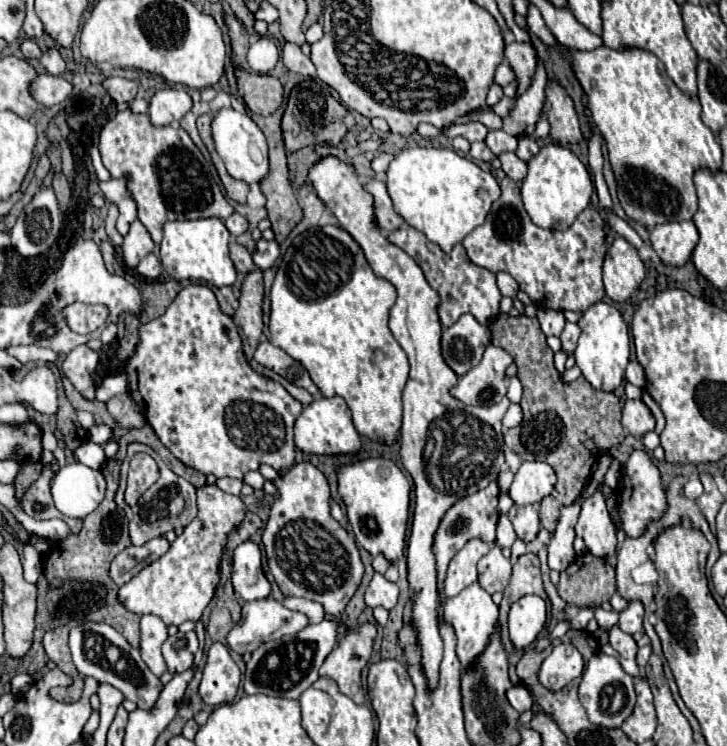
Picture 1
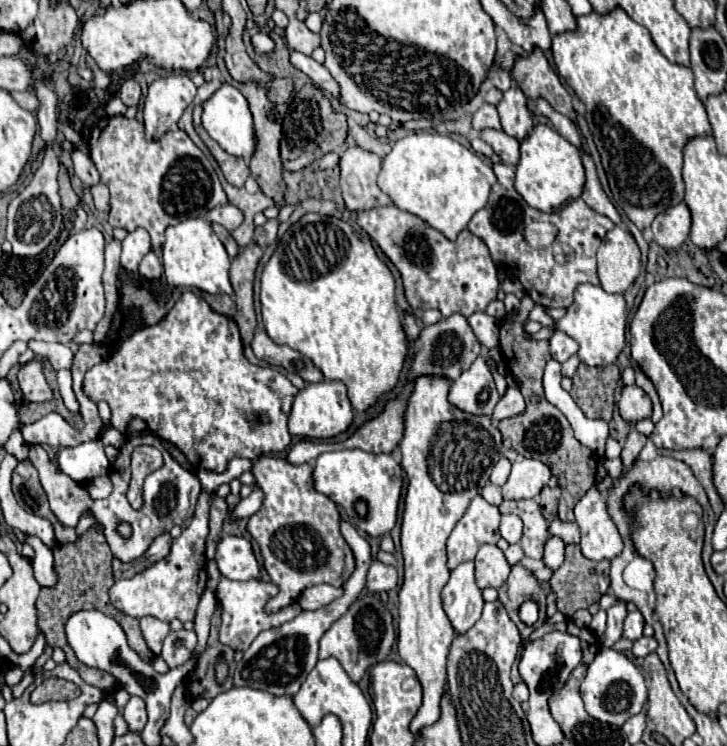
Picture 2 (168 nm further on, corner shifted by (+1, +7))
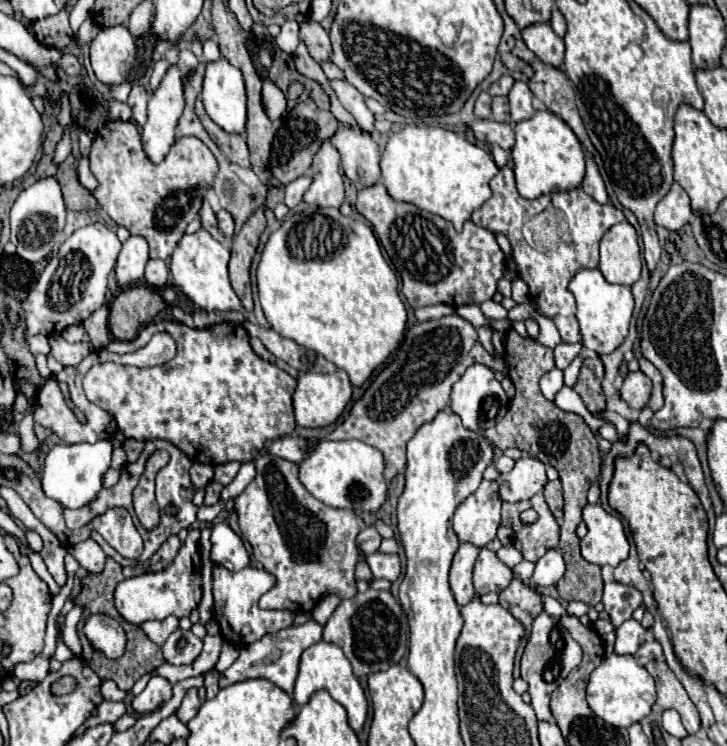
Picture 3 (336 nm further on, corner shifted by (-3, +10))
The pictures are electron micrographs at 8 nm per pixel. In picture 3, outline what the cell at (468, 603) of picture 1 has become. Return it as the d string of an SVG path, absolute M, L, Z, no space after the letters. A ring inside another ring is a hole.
M460 544L452 568L450 568L450 588L458 602L458 606L466 606L476 598L476 590L472 584L472 570L478 558L478 548L472 544Z

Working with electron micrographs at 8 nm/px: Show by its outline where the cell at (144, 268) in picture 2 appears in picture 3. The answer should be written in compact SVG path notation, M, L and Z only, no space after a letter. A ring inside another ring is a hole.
M148 260L145 267L144 277L150 286L166 286L168 282L168 266L164 260Z

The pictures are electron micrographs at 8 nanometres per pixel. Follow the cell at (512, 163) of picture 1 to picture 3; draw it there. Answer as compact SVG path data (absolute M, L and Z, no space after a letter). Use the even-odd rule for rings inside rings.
M474 120L470 128L478 140L498 144L506 152L510 152L514 146L514 128L510 124L498 124L494 120Z

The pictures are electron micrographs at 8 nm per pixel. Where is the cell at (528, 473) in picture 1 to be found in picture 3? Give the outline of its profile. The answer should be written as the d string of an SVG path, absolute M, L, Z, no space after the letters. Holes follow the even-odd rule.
M520 458L512 472L500 474L498 486L500 486L500 498L504 502L520 502L530 500L534 494L538 494L546 486L546 466L536 458Z

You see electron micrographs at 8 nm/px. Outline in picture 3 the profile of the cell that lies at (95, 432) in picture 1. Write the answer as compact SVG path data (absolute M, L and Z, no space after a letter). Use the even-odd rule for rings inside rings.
M164 320L160 324L148 324L144 326L138 336L130 342L110 342L106 348L110 352L132 352L146 344L146 332L168 332L176 342L176 356L162 364L152 368L136 368L136 366L124 366L114 362L94 364L86 376L84 376L84 392L90 402L100 406L102 410L110 412L118 428L126 434L126 438L134 440L154 440L164 438L178 446L192 462L202 462L210 466L218 466L224 462L250 462L256 458L256 454L264 448L266 440L276 440L282 436L288 436L294 432L296 422L292 414L292 394L296 390L296 380L280 370L278 366L262 360L248 344L248 332L242 324L222 322L214 324L210 328L198 330L188 328L186 324Z

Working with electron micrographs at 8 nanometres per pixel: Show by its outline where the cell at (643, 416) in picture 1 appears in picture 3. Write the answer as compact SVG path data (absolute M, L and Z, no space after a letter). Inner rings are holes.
M640 370L638 372L630 372L624 378L624 384L620 388L620 398L634 410L642 410L648 400L650 400L650 392L652 392L652 382L648 376L644 376Z

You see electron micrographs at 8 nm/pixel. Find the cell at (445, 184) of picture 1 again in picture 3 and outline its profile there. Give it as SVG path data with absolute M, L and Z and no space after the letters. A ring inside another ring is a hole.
M406 126L400 132L392 134L382 154L380 168L382 168L382 184L386 186L388 194L394 200L410 202L420 210L438 214L444 220L452 222L458 232L462 230L464 222L470 220L470 214L492 196L488 182L498 174L498 166L494 164L490 154L486 154L480 146L468 142L466 138L458 136L456 132L444 130L440 126Z

